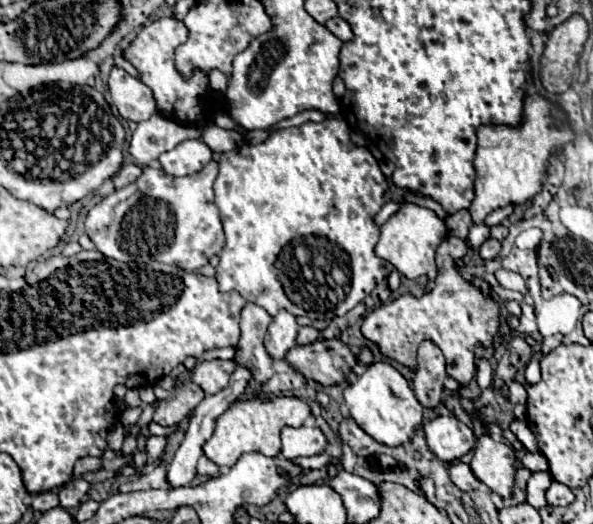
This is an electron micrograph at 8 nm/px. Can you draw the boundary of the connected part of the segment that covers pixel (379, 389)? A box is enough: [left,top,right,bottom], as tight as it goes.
[343,362,423,446]

